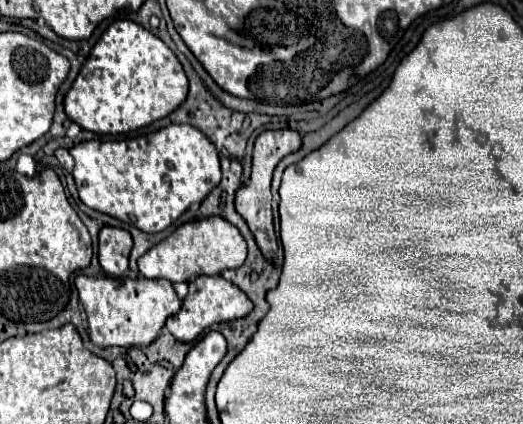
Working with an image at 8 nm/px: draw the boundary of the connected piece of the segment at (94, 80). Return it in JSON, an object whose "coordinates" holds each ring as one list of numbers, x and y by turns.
{"coordinates":[[115,21,91,49,63,105,71,121,95,133,127,133,175,111,187,95,187,75,175,53,133,21]]}

